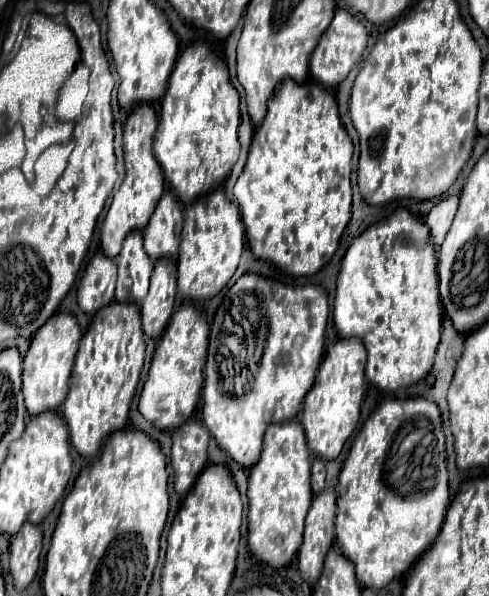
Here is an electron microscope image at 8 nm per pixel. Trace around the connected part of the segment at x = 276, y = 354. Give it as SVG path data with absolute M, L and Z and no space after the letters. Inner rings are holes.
M246 273L242 275L234 287L224 297L226 301L216 313L214 333L208 349L208 363L206 363L206 379L204 379L204 407L202 407L202 419L206 427L210 429L216 443L242 467L250 469L258 463L262 453L262 439L264 431L270 423L280 423L286 419L294 419L300 411L300 405L310 391L310 385L314 383L316 369L324 355L324 333L326 333L326 321L328 321L328 297L322 287L306 285L306 287L290 287L284 283L276 283L270 279L264 279L260 275ZM248 295L254 295L256 301L262 307L264 325L258 325L258 337L262 339L262 357L260 363L256 363L256 373L252 375L248 387L242 387L236 391L236 387L228 387L222 381L220 369L218 369L218 329L222 315L228 309L230 299L246 299ZM302 335L302 345L296 347L296 337ZM288 353L290 361L282 363L280 355Z

